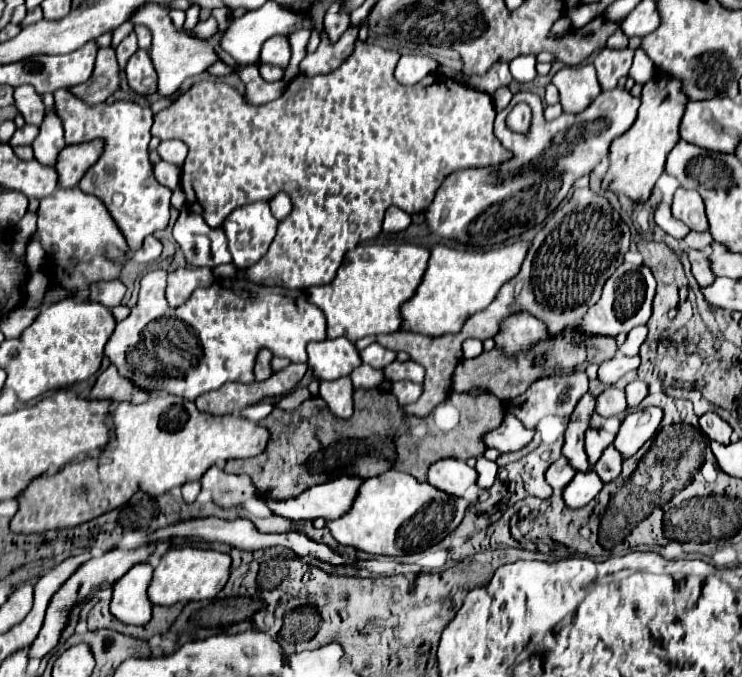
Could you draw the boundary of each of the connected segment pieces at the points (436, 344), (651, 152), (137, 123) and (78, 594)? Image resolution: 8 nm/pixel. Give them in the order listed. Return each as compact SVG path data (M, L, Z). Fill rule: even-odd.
M466 323L462 327L460 333L448 333L448 335L440 335L440 337L428 337L428 335L416 335L412 331L396 331L396 333L390 333L390 335L376 335L376 337L362 337L358 343L356 343L356 349L362 351L364 347L368 347L372 341L380 343L382 347L386 349L392 349L392 351L406 351L412 361L420 363L424 369L426 369L426 375L424 375L424 383L422 383L422 395L416 403L412 405L406 405L404 411L406 413L412 413L416 417L426 417L428 413L434 411L434 407L438 403L442 403L448 393L450 393L450 379L452 379L452 373L454 373L454 367L458 361L462 361L462 343L466 337Z
M654 75L642 89L642 105L638 109L636 123L622 137L614 139L610 147L610 167L604 175L602 187L614 193L624 193L632 201L648 201L656 179L664 171L666 155L680 141L678 127L688 103L688 95L682 91L682 81L668 75Z
M58 89L54 93L54 101L56 101L56 109L50 109L44 115L40 133L32 143L34 159L40 161L42 165L54 165L58 153L66 145L102 138L104 141L102 155L84 173L78 187L84 193L92 193L100 201L104 201L108 213L112 215L120 231L124 233L124 239L128 241L130 251L140 249L146 235L152 235L154 231L168 227L170 197L172 197L172 191L154 179L152 163L148 161L152 111L126 101L116 101L112 105L106 105L106 103L86 105L70 89ZM62 123L64 123L64 129L62 129Z
M146 543L146 545L140 545L140 547L134 547L134 549L110 549L106 551L102 557L92 557L90 561L86 561L64 585L62 589L52 597L50 601L50 607L46 611L46 621L44 621L44 627L40 631L40 635L34 639L32 647L30 647L30 657L44 657L48 651L52 651L60 639L60 631L64 629L66 625L66 619L68 619L68 613L70 613L70 607L74 603L80 603L84 597L88 597L92 591L96 589L108 589L112 583L116 583L116 579L120 579L132 565L136 563L148 563L148 557L156 551L156 543Z

